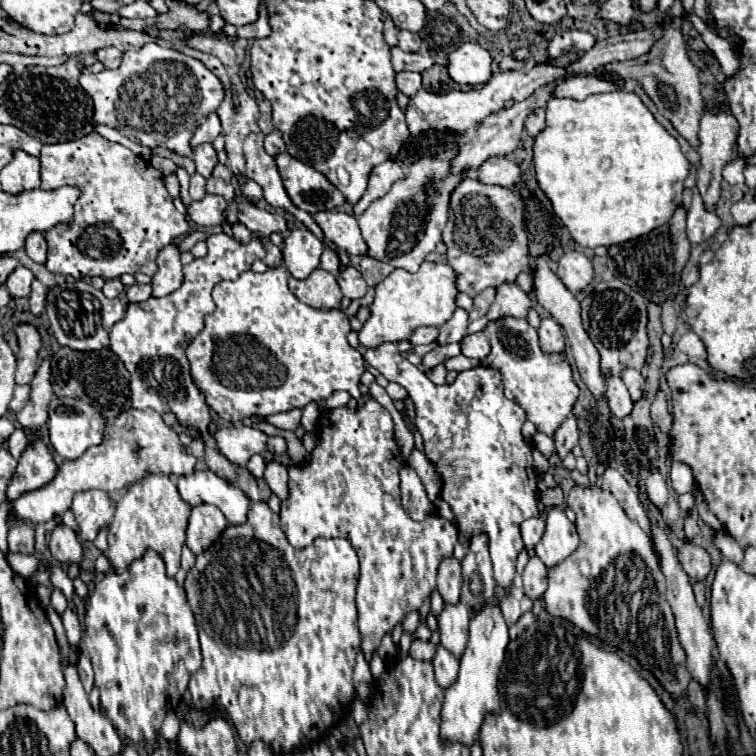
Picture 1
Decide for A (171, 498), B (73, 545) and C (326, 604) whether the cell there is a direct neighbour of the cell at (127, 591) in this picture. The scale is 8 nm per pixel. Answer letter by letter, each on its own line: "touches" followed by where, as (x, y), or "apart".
A: touches (141, 557)
B: apart
C: touches (197, 634)

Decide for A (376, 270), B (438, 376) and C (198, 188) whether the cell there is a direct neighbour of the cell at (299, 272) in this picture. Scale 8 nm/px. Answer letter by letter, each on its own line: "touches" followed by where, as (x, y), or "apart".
A: apart
B: apart
C: apart

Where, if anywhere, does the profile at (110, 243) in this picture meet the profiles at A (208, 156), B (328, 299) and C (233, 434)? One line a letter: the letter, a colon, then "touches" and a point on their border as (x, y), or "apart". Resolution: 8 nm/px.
A: apart
B: apart
C: apart

